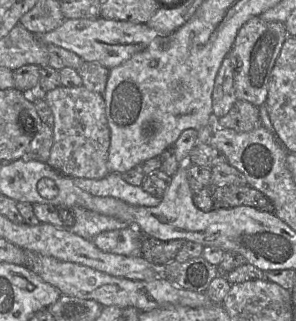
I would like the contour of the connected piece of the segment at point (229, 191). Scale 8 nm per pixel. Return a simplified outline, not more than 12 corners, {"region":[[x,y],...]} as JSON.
{"region":[[248,184],[213,187],[213,209],[249,206],[274,213]]}

